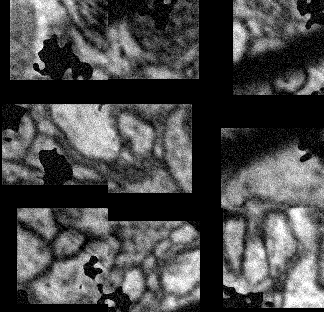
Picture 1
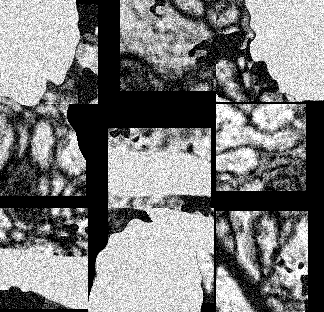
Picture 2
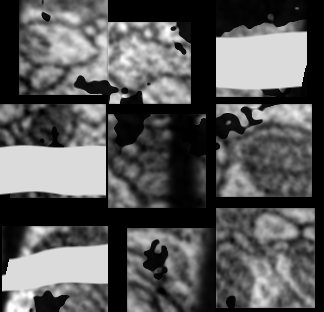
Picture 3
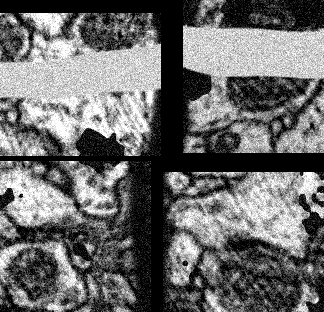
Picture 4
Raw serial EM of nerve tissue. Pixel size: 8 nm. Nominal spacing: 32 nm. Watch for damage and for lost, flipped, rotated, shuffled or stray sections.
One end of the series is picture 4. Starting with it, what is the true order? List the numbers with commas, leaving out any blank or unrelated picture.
4, 3, 2, 1

